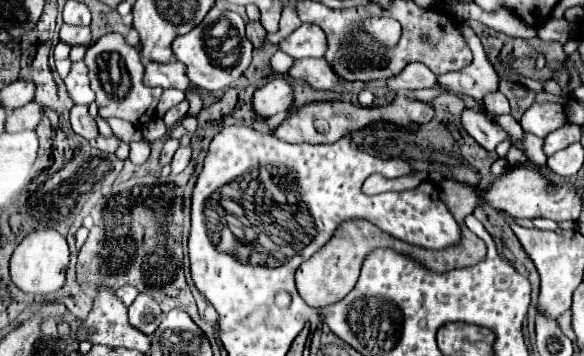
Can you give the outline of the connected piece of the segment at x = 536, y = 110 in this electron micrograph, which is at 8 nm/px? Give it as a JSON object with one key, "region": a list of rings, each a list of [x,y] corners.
{"region":[[[534,102],[519,119],[523,131],[529,131],[537,137],[547,137],[551,131],[562,127],[567,122],[565,111],[558,103]]]}

